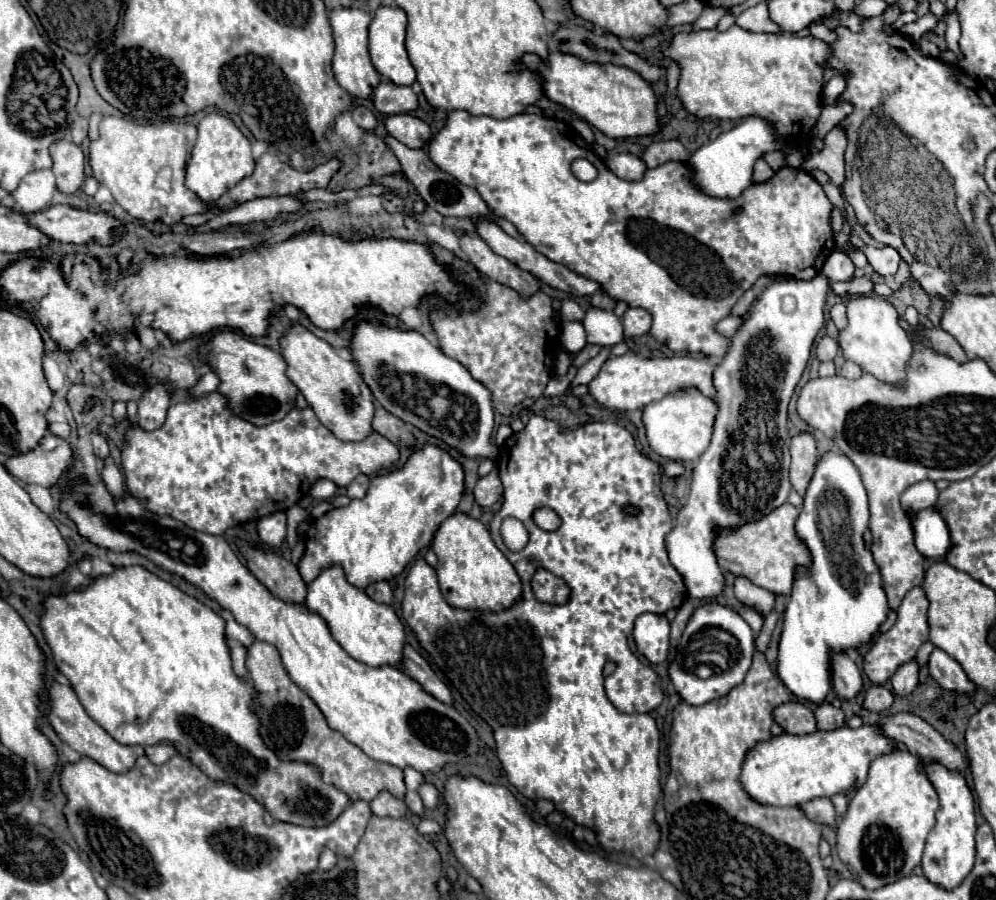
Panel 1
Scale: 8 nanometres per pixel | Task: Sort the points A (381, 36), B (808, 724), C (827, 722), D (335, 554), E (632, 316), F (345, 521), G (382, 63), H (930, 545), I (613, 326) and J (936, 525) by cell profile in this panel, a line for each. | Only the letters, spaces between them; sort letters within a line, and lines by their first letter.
A G
B
C
D F
E
H J
I

